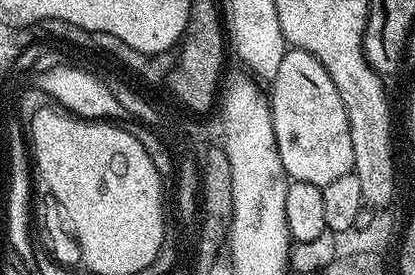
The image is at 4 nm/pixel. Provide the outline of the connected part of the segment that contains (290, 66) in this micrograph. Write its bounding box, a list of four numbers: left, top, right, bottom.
[270,49,354,187]

